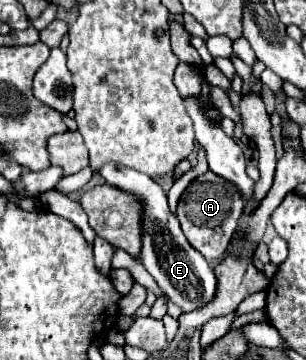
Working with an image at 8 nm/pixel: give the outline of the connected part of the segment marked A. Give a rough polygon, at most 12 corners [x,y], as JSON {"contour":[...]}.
{"contour":[[209,172],[189,184],[177,218],[195,250],[215,262],[245,202]]}

